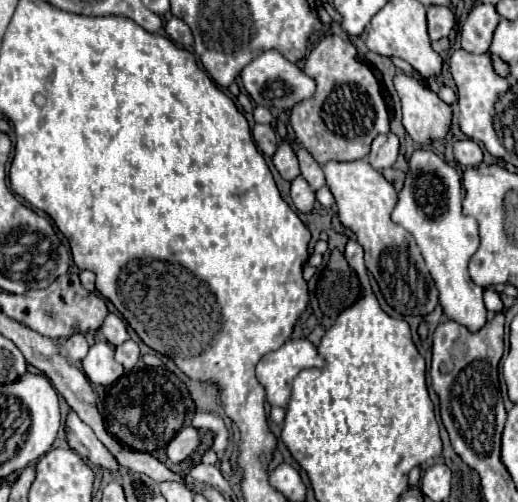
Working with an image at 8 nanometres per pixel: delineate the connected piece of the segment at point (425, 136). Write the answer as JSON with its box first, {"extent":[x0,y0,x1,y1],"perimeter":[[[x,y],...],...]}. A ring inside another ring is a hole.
{"extent":[393,73,451,145],"perimeter":[[[397,73],[393,77],[393,83],[399,93],[401,107],[403,107],[403,127],[413,137],[413,141],[425,145],[433,139],[443,139],[451,129],[451,107],[445,101],[441,101],[437,97],[437,93],[429,91],[423,83],[415,81],[413,77],[409,77],[405,73]]]}

